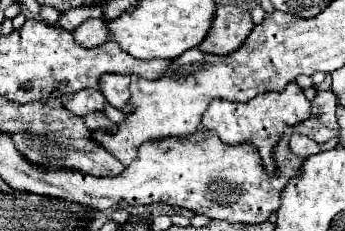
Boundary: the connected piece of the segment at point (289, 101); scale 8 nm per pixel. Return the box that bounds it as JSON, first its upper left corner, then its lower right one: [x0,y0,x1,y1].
[201,82,311,172]

